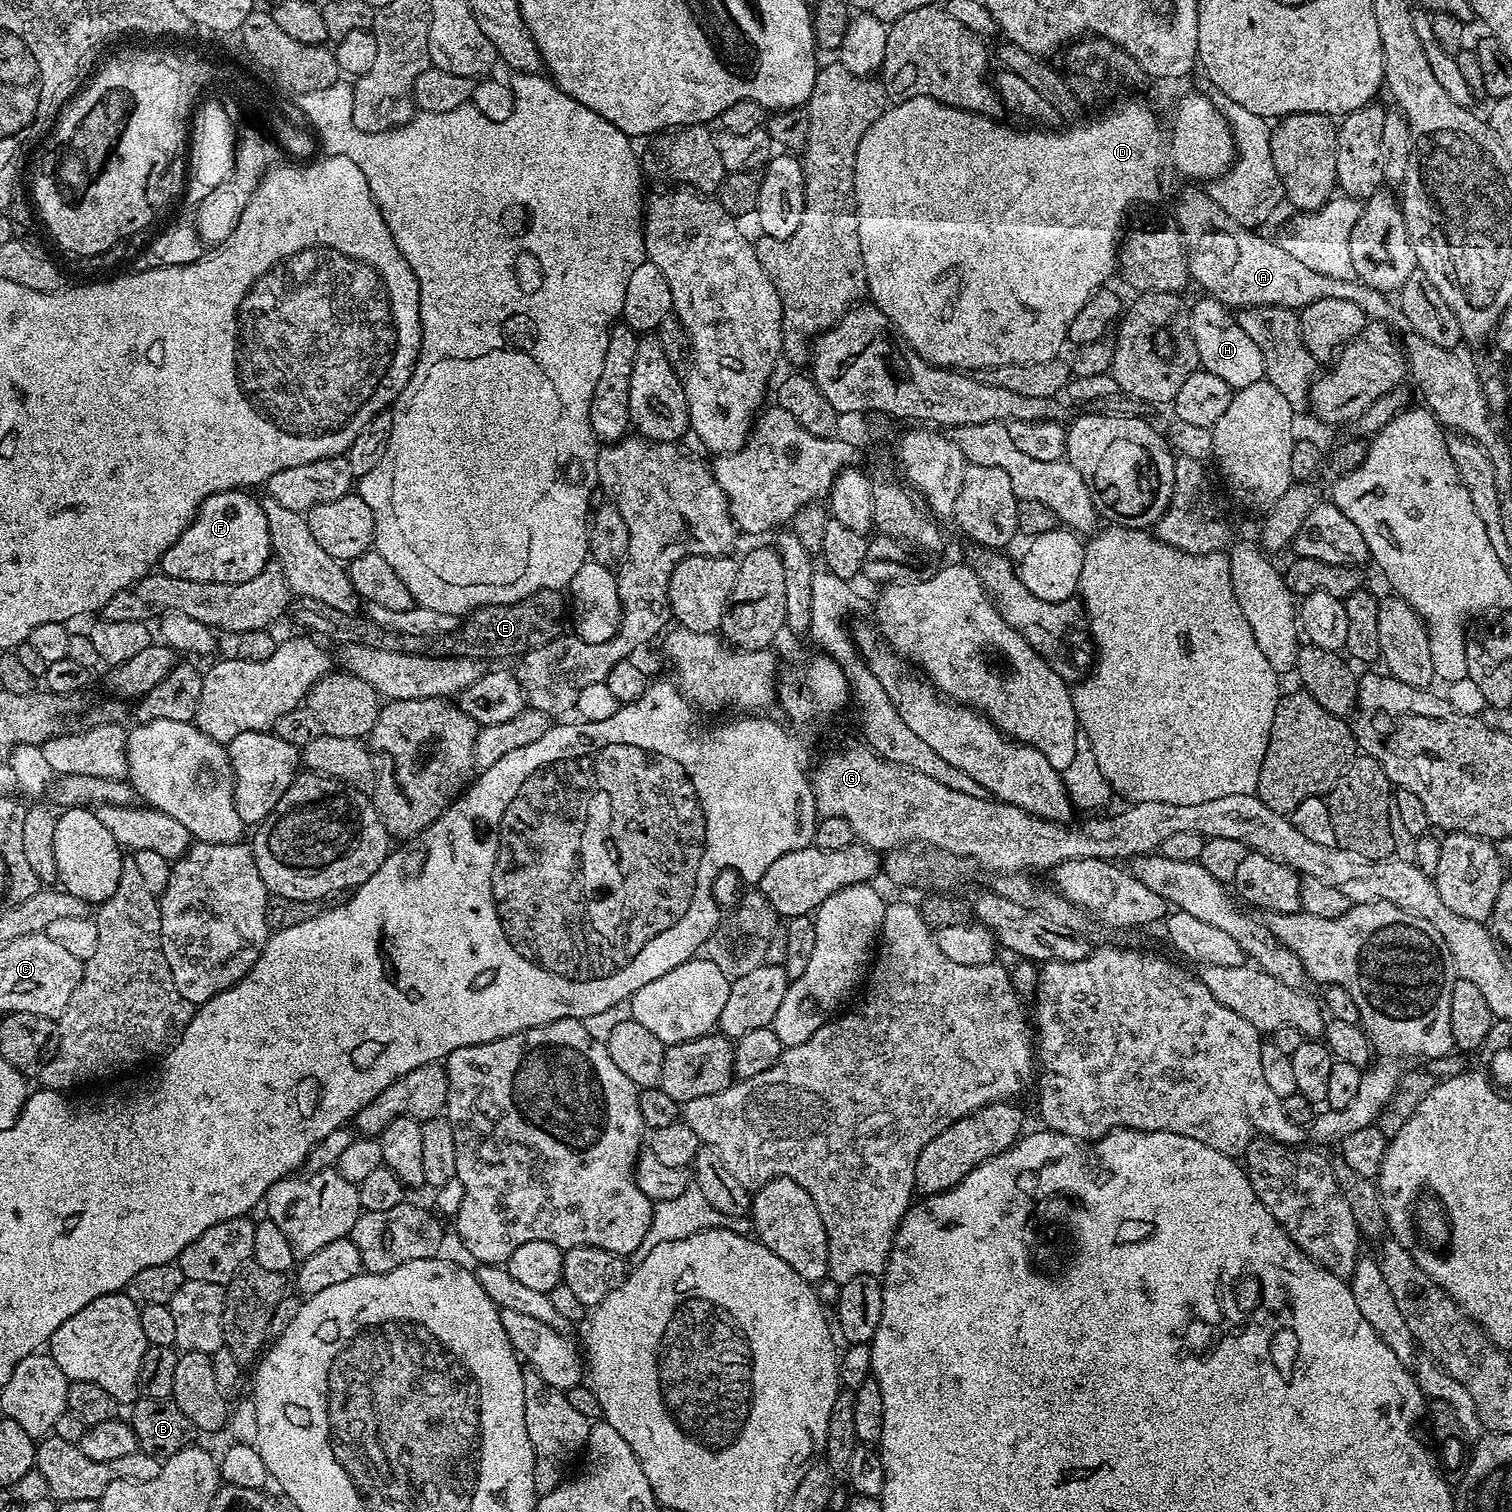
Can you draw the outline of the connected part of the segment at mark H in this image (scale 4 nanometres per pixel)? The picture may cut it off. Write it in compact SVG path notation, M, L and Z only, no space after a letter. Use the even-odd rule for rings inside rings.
M1211 298L1203 299L1196 305L1193 303L1190 308L1190 330L1194 346L1198 350L1200 368L1210 374L1218 374L1218 378L1222 378L1222 382L1226 382L1234 390L1265 379L1262 350L1258 350L1250 334L1242 330L1239 319L1233 315L1227 304L1219 304Z

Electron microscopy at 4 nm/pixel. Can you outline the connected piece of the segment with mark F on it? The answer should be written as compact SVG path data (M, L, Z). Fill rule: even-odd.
M248 490L235 492L219 492L210 494L200 503L196 516L182 530L182 534L160 556L159 571L170 578L186 578L190 582L246 582L254 578L273 559L272 543L270 542L270 526L266 526L266 514L263 503L252 497Z

